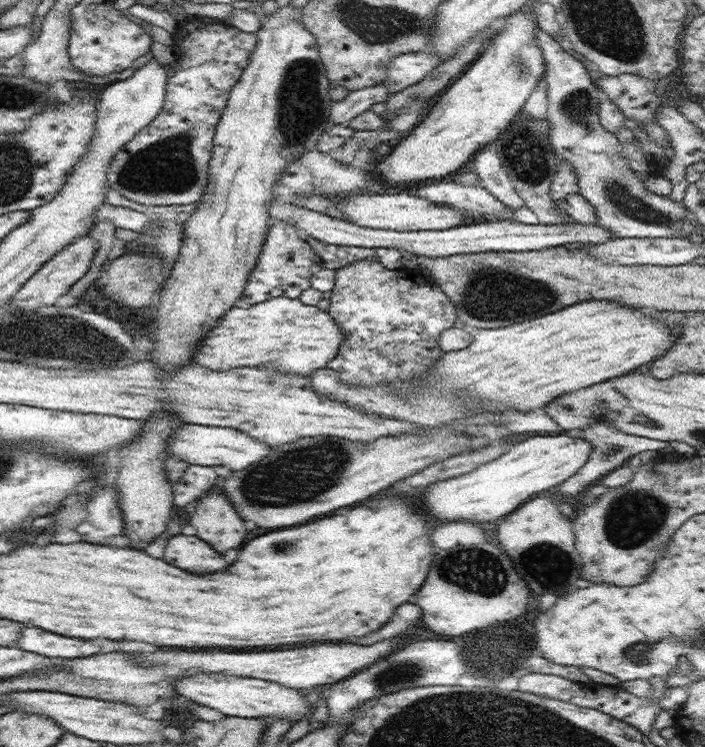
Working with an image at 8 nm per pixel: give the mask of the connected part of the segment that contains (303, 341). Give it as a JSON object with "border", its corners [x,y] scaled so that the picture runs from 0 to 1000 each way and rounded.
{"border":[[[393,396],[377,404],[360,407],[357,415],[355,412],[323,415],[321,423],[309,431],[309,436],[295,444],[275,482],[301,495],[323,495],[332,490],[369,490],[369,487],[374,490],[377,482],[380,493],[420,501],[426,495],[426,501],[437,505],[445,495],[464,490],[479,474],[485,455],[488,444],[465,418],[448,410],[443,412],[424,399]]]}

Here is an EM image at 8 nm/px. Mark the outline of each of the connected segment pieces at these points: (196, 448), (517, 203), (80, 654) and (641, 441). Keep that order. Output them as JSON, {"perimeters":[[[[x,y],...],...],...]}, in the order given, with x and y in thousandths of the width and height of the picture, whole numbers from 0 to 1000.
{"perimeters":[[[[262,568],[261,572],[248,574],[237,602],[240,602],[238,613],[252,610],[271,622],[322,624],[329,631],[340,631],[355,622],[360,624],[363,618],[376,613],[386,600],[349,578],[332,573]]],[[[701,191],[692,198],[678,201],[672,206],[670,217],[672,220],[667,220],[664,228],[672,228],[678,233],[678,238],[684,241],[684,250],[692,254],[698,262],[729,281],[745,274],[740,262],[732,256],[729,245],[712,222],[712,216],[704,209]]],[[[54,838],[37,841],[28,854],[28,865],[43,873],[54,873],[60,878],[82,878],[89,882],[119,881],[138,876],[142,862],[128,857],[111,857],[96,851],[82,851],[77,846],[65,846]]],[[[861,566],[838,568],[837,572],[827,574],[827,589],[831,589],[831,593],[835,593],[840,600],[835,616],[831,617],[831,621],[824,628],[817,631],[814,637],[809,637],[806,643],[793,649],[791,661],[809,664],[809,667],[827,665],[830,659],[834,659],[834,653],[837,653],[845,643],[851,643],[851,640],[860,639],[870,629],[902,616],[909,605],[936,605],[950,598],[946,590],[923,589],[911,584],[895,584],[885,578],[874,577]]]]}

